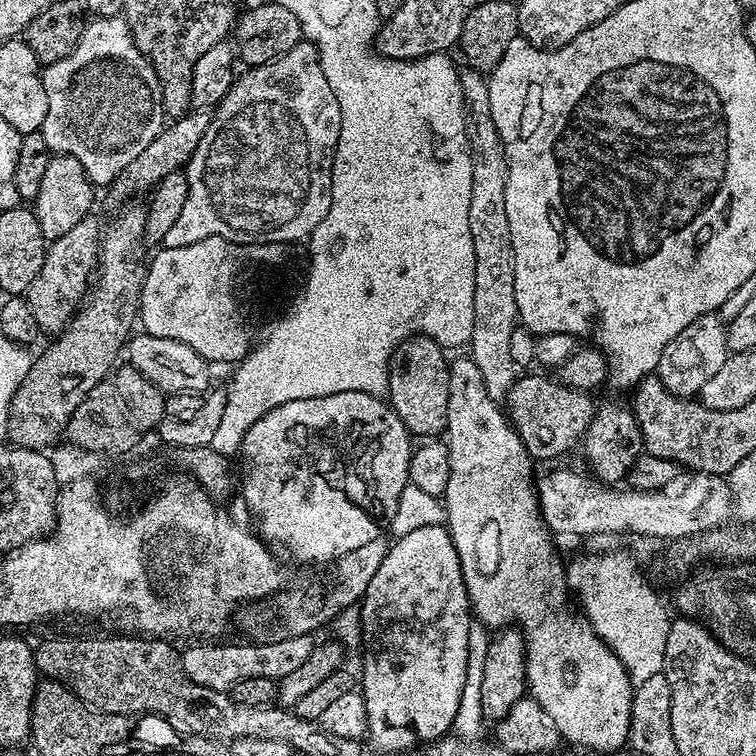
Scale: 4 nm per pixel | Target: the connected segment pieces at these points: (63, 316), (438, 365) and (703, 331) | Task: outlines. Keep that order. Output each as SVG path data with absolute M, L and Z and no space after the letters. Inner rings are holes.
M89 214L82 218L82 222L78 222L78 226L73 226L67 234L62 234L62 238L51 241L45 247L42 270L38 270L26 293L30 311L41 333L59 334L63 332L65 324L72 321L72 315L84 299L96 271L101 235L101 225L96 225L95 215Z
M414 335L402 341L389 359L389 388L386 400L392 405L398 418L402 418L413 437L436 438L448 427L450 376L449 361L444 360L444 356L445 349L441 348L438 342L428 336Z
M709 314L690 322L690 326L686 326L686 330L678 334L678 338L670 338L666 350L662 350L655 370L662 386L666 386L666 390L676 396L695 397L700 388L706 386L706 382L714 378L718 370L722 370L722 362L728 360L730 353L726 342L727 333L725 321L719 315Z

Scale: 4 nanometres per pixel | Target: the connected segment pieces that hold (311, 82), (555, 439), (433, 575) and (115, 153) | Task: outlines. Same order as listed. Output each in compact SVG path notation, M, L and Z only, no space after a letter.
M311 42L295 44L286 54L279 56L277 60L271 60L265 64L249 67L235 77L228 93L220 99L212 112L212 120L206 126L206 132L202 134L194 154L188 159L186 165L186 177L188 179L188 193L186 194L186 206L182 206L182 214L178 214L178 222L166 230L162 241L163 247L190 246L190 242L202 242L202 238L217 236L231 240L233 244L278 244L287 246L291 240L307 241L312 231L326 218L326 210L330 210L330 198L332 197L332 155L336 153L336 143L340 133L340 111L338 110L338 98L334 98L334 90L330 90L330 82L326 82L326 74L322 74L320 54L316 45Z
M528 374L517 375L515 382L510 386L506 397L506 415L533 461L556 460L559 456L566 455L575 444L577 447L583 441L588 429L592 427L592 417L598 411L597 405L595 403L592 405L592 400L588 397L591 395L587 391L566 386L560 383L559 379L524 375Z
M427 524L410 530L410 534L393 539L391 541L386 558L382 558L382 566L378 566L374 578L370 578L370 586L366 586L366 594L358 605L360 612L360 628L363 632L363 647L368 647L368 653L364 656L364 677L359 677L358 688L364 698L368 726L366 740L373 749L380 752L404 752L415 749L421 742L436 740L439 736L449 735L454 714L458 712L458 702L462 702L462 686L466 686L466 638L470 638L470 626L474 623L474 617L470 611L468 591L462 578L462 566L452 544L452 535L449 534L444 524Z
M123 15L101 16L89 19L78 38L78 46L74 46L74 50L66 58L47 65L43 69L42 75L44 78L44 89L46 90L46 122L39 131L46 138L48 151L61 156L78 158L78 162L82 164L82 170L88 176L88 180L93 186L100 186L100 184L104 184L104 186L111 185L112 181L122 174L122 170L126 170L126 166L130 166L130 162L134 162L134 158L138 158L138 154L142 154L142 150L146 150L146 146L150 146L150 142L154 142L154 138L160 133L160 129L165 127L166 117L164 107L162 106L162 90L158 82L158 74L154 74L152 65L148 63L147 58L138 50L128 21L124 19Z

